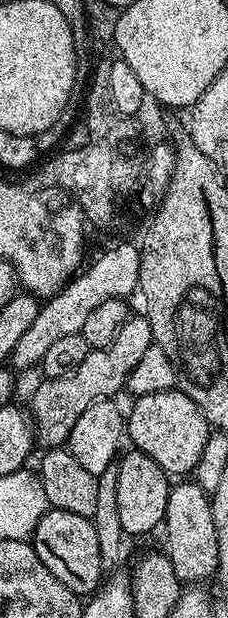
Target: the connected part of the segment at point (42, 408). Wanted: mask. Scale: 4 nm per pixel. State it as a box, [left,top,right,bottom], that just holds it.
[29,314,153,449]

